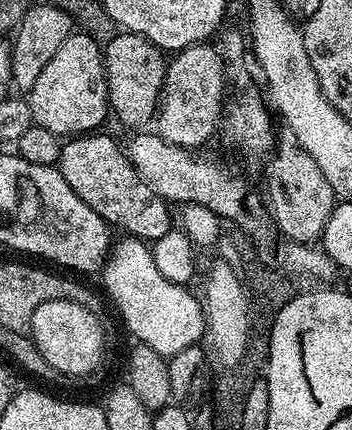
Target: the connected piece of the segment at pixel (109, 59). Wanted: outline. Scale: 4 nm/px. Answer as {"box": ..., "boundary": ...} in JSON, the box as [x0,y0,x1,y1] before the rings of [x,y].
{"box":[104,30,167,130],"boundary":[[[124,30],[104,41],[106,90],[112,115],[125,124],[126,129],[141,130],[154,123],[159,111],[161,88],[165,85],[167,56],[147,38]]]}

